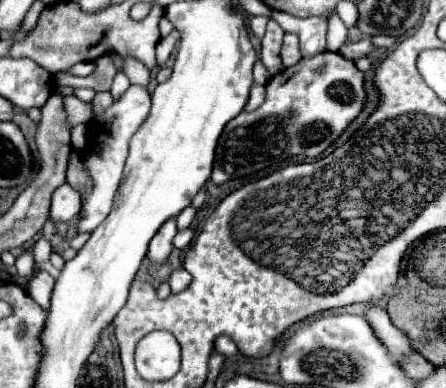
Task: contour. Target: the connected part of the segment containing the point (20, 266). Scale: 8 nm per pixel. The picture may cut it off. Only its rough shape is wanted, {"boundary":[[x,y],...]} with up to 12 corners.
{"boundary":[[32,245],[16,259],[20,277],[32,277],[34,253]]}

